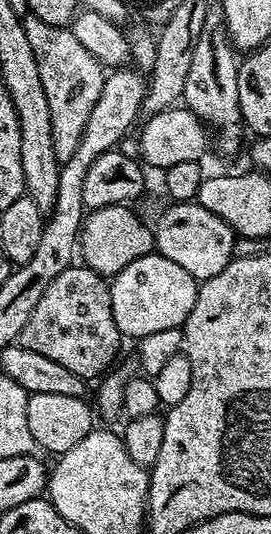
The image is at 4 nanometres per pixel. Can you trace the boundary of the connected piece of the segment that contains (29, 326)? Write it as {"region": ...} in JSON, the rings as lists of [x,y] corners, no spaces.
{"region":[[[71,267],[60,271],[60,275],[48,283],[48,291],[40,295],[40,303],[36,303],[28,323],[24,323],[24,331],[20,331],[17,344],[68,367],[72,375],[98,379],[115,364],[118,341],[120,334],[116,319],[112,319],[107,278],[87,267]]]}

